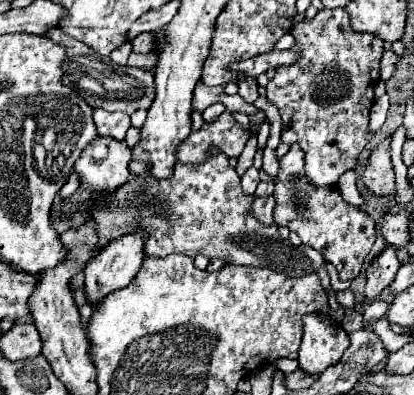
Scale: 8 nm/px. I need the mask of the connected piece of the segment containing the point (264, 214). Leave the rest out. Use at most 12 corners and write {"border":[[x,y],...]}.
{"border":[[254,197],[254,217],[272,225],[274,197]]}

